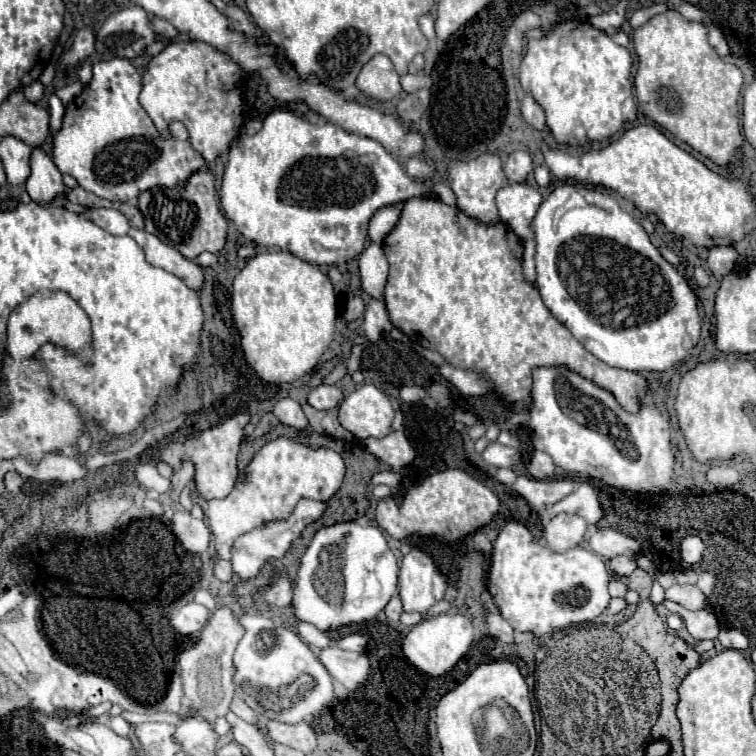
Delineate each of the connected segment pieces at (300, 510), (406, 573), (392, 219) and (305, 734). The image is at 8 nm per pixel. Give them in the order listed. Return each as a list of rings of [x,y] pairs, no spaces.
[[[302,498],[302,500],[294,506],[294,510],[290,512],[288,518],[264,522],[264,524],[260,524],[258,528],[254,528],[254,530],[250,530],[250,532],[238,536],[238,540],[236,540],[234,546],[232,546],[232,560],[230,560],[230,562],[232,562],[232,572],[234,572],[236,576],[240,576],[242,580],[254,578],[254,576],[260,572],[260,568],[262,568],[268,560],[278,560],[278,558],[282,558],[282,556],[286,554],[288,546],[300,536],[300,532],[302,532],[308,524],[312,524],[316,518],[320,518],[320,516],[324,514],[324,510],[326,510],[326,504],[324,504],[324,502]]]
[[[412,548],[400,562],[398,588],[404,610],[418,610],[426,614],[436,602],[444,598],[446,576],[438,570],[436,562],[422,550]]]
[[[388,206],[388,208],[378,210],[374,214],[374,218],[370,220],[370,228],[368,228],[368,236],[372,238],[372,242],[382,244],[386,234],[396,226],[398,218],[400,218],[400,210],[396,206]]]
[[[270,722],[270,746],[272,742],[288,744],[292,748],[298,748],[302,752],[312,752],[316,748],[316,734],[308,726],[286,726],[278,722]]]

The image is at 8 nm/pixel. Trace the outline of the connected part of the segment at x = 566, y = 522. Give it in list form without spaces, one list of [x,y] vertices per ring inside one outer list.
[[[558,514],[544,528],[546,546],[552,552],[568,552],[584,540],[588,524],[572,514]]]

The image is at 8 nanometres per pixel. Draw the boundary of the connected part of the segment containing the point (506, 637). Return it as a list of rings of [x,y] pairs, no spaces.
[[[488,614],[486,624],[488,624],[488,630],[490,630],[490,636],[494,636],[496,640],[500,640],[504,644],[514,642],[514,630],[500,614]]]

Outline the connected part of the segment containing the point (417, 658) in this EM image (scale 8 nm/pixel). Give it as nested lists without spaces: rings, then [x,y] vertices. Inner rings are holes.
[[[440,614],[426,618],[410,628],[402,640],[402,652],[412,666],[432,678],[444,678],[462,656],[466,656],[472,644],[472,622],[462,614]]]

